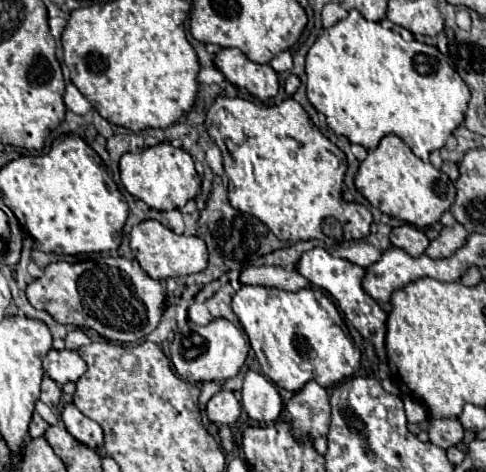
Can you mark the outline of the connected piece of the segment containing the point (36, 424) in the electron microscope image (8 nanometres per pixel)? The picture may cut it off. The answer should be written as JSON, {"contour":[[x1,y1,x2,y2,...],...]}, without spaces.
{"contour":[[34,413,32,421,30,421,30,427,28,427,28,435,30,437,42,437,46,429,48,429,48,423,38,413]]}

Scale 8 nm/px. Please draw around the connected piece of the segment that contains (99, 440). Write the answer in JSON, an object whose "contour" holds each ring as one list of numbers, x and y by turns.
{"contour":[[74,403,66,405,64,411,62,411,62,423,64,427,68,429,70,435,74,435,80,443,96,449,96,447,102,447,104,443,104,435,102,435,102,427,88,419,84,413,78,411,78,407]]}

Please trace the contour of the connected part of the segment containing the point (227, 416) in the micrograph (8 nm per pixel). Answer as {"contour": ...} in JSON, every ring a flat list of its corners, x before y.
{"contour":[[230,389,214,395,206,405,206,417,216,425,232,425,240,419,242,407]]}

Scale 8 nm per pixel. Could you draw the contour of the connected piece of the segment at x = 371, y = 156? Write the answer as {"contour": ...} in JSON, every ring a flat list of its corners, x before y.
{"contour":[[386,135,376,149,368,151,368,157,360,163,354,183,370,205,418,229,438,223,442,213,448,211,456,199,454,183,430,163,418,159,396,135]]}

